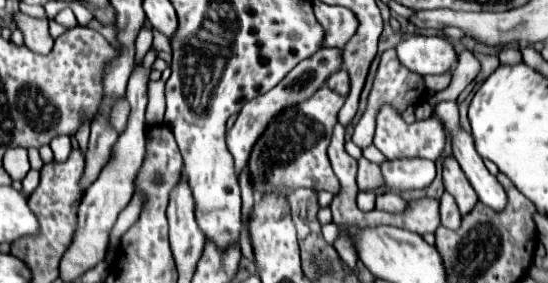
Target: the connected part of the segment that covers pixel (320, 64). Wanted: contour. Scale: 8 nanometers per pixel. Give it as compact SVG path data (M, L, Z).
M321 48L313 56L305 58L301 64L297 64L275 88L271 88L269 92L253 98L251 102L247 102L241 108L235 124L227 130L227 148L229 148L229 152L231 152L233 160L235 160L235 174L237 176L245 170L247 160L249 160L249 152L251 152L255 140L259 138L259 134L263 134L269 120L275 114L279 114L285 106L297 104L297 102L309 98L313 94L313 90L319 90L323 86L323 82L329 78L329 74L333 74L337 68L341 68L341 52L337 48Z

